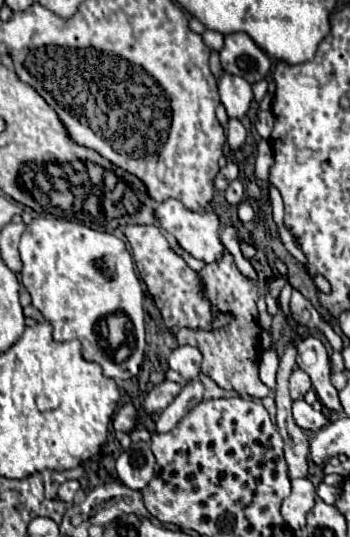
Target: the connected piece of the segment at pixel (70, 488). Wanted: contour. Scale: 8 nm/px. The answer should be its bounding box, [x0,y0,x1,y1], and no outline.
[57,480,80,502]

